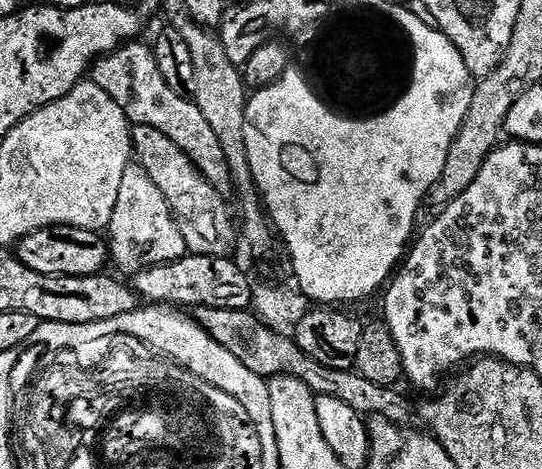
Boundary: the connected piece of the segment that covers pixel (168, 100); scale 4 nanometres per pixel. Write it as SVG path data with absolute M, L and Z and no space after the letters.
M133 41L124 44L116 51L111 51L101 59L96 60L90 68L90 79L105 93L110 93L114 101L118 101L118 109L126 113L129 124L141 127L150 125L150 129L158 129L158 133L166 133L186 157L199 171L205 175L210 185L224 193L229 190L230 180L226 153L222 153L222 145L215 135L214 129L202 117L202 109L191 98L176 95L170 85L166 85L166 77L158 69L156 52L144 41Z

